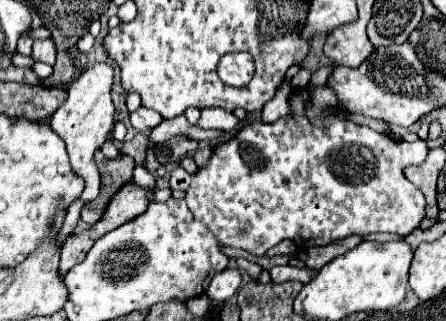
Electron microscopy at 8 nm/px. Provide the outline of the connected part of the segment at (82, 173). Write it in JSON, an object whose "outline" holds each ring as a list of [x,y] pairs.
{"outline":[[[94,63],[84,69],[82,75],[70,85],[68,99],[50,119],[50,127],[60,139],[66,143],[70,165],[74,175],[82,177],[84,191],[80,199],[96,199],[100,191],[100,175],[94,163],[94,151],[104,143],[104,139],[112,133],[114,123],[114,103],[112,103],[112,85],[114,85],[114,69],[110,63]]]}

